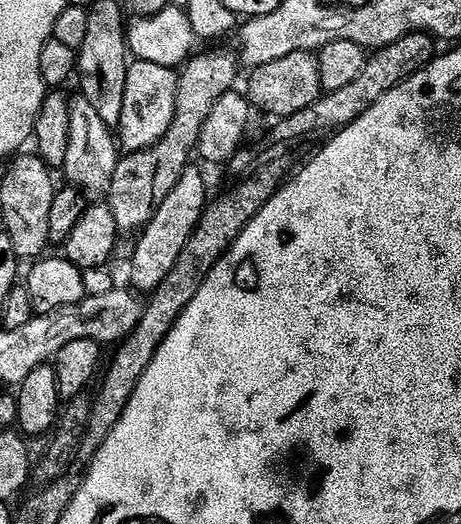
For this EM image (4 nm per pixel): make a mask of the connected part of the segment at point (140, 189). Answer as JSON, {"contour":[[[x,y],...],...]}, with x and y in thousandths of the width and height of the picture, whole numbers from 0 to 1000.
{"contour":[[[475,90],[469,97],[416,103],[406,118],[395,122],[386,137],[388,160],[380,172],[380,202],[369,214],[371,237],[364,239],[362,250],[358,242],[345,267],[328,281],[269,294],[245,330],[236,359],[236,393],[260,443],[293,445],[317,433],[367,361],[384,353],[393,330],[416,309],[419,290],[432,279],[432,256],[445,223],[462,208],[469,191],[490,174],[503,172],[508,158],[501,156],[518,135],[521,120],[521,107],[512,99],[508,105],[505,99]]]}

